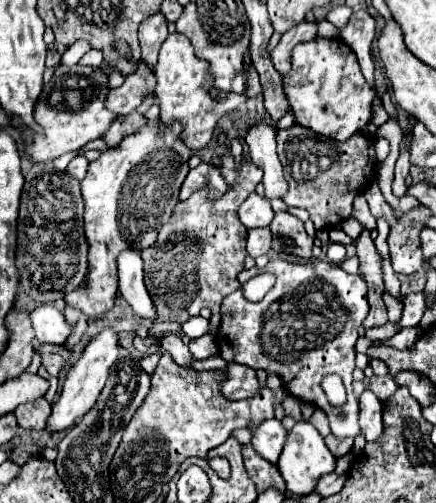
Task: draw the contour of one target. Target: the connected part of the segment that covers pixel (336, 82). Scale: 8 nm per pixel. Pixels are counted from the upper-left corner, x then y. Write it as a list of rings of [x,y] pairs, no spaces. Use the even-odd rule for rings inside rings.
[[[315,37],[299,43],[291,51],[291,69],[283,75],[283,83],[295,123],[317,135],[347,141],[371,121],[375,89],[365,81],[351,47],[339,39]]]

